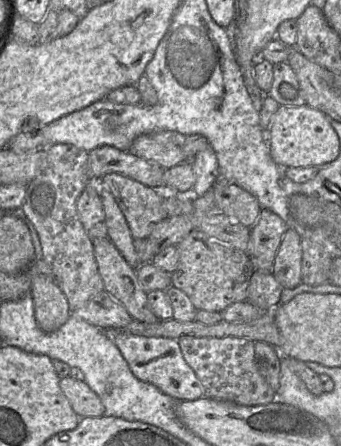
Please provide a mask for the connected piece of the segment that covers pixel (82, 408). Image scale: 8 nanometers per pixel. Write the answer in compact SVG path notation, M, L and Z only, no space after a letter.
M62 377L59 386L80 418L104 415L105 408L101 399L84 380Z

